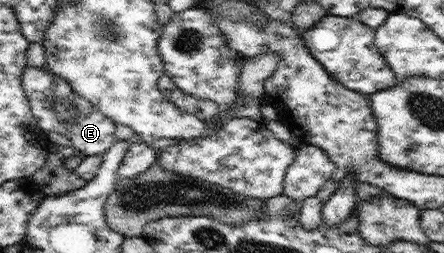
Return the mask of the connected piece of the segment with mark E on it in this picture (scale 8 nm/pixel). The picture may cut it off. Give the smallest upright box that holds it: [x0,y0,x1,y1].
[22,66,116,156]

